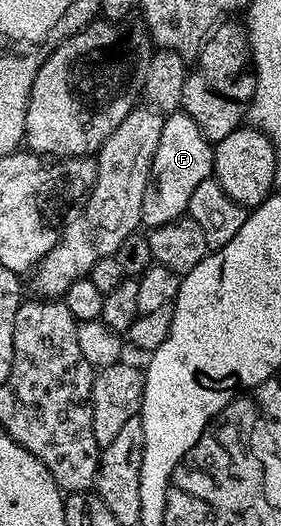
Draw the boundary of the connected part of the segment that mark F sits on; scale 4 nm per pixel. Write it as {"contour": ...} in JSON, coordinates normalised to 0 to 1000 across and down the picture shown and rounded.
{"contour":[[[662,211],[601,213],[584,224],[584,245],[569,245],[569,276],[555,276],[534,342],[512,359],[505,432],[544,435],[651,414],[669,403],[669,382],[683,382],[683,365],[712,344],[751,338],[758,331],[762,283],[747,266],[726,260],[712,238],[698,238]]]}

